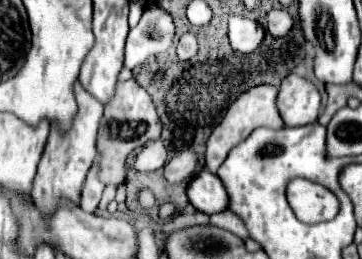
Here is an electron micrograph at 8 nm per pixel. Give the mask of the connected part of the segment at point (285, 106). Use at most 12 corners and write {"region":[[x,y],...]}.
{"region":[[297,75],[279,85],[277,111],[287,127],[317,121],[317,87]]}

